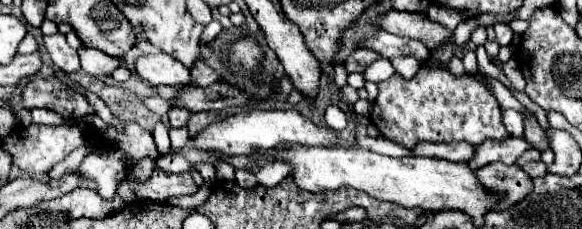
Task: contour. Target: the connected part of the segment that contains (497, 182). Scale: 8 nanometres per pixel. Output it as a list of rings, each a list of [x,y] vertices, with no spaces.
[[[491,162],[483,168],[479,168],[475,174],[485,188],[493,190],[495,194],[501,194],[503,200],[507,194],[507,202],[511,202],[511,204],[521,202],[523,198],[527,198],[533,192],[531,176],[525,174],[517,166],[509,166],[503,162]]]

